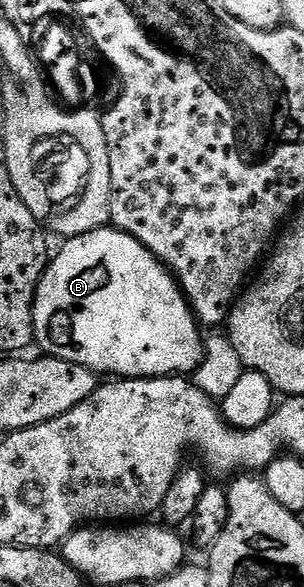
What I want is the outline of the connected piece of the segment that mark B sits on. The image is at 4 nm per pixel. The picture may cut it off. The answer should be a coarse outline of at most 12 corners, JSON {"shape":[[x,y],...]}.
{"shape":[[123,230],[61,243],[34,297],[45,357],[193,375],[204,334]]}

